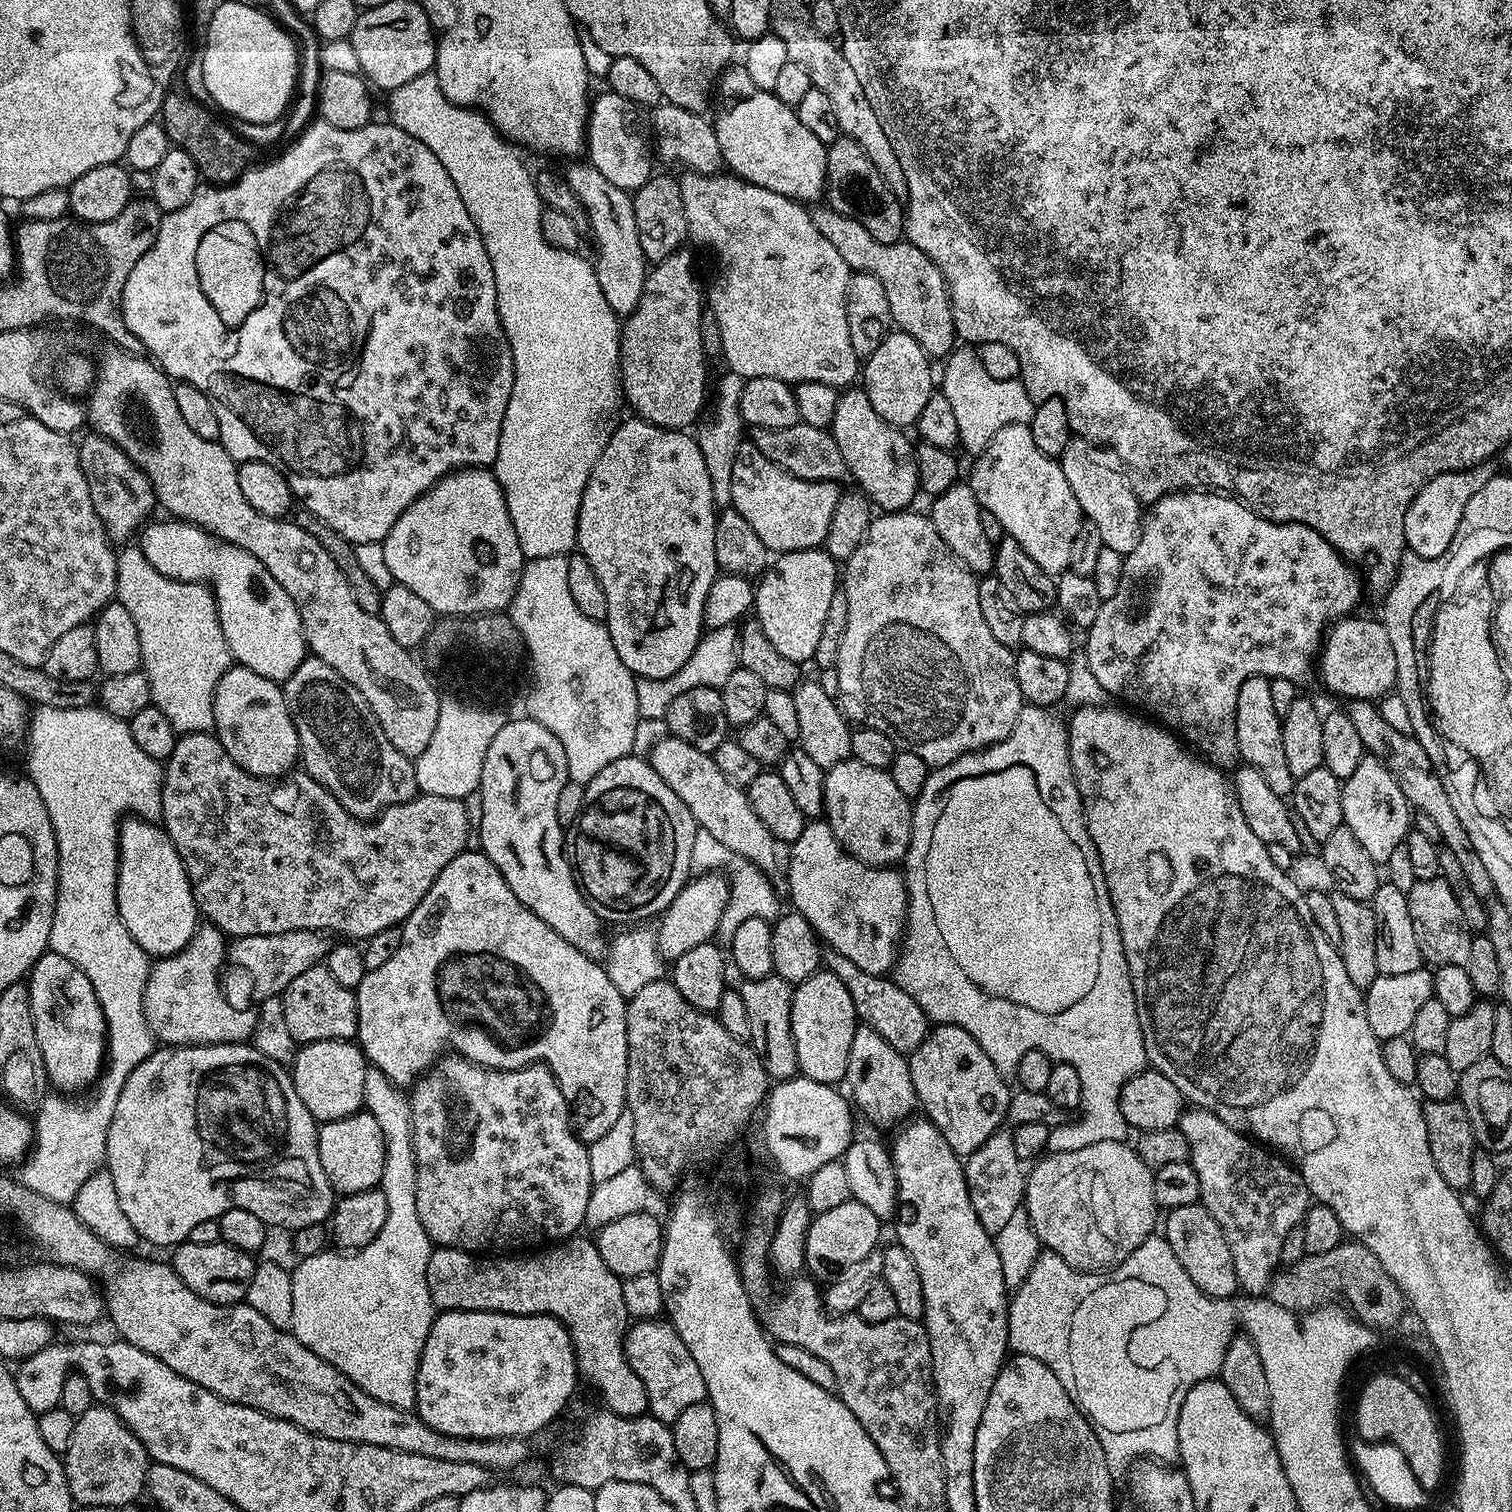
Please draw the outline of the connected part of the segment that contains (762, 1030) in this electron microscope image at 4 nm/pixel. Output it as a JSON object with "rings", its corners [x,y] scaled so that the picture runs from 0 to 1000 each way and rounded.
{"rings":[[[513,644],[503,648],[492,648],[490,651],[488,655],[491,663],[493,664],[493,670],[496,675],[496,690],[501,697],[509,715],[523,714],[529,708],[522,679],[524,651],[521,651],[517,646]]]}

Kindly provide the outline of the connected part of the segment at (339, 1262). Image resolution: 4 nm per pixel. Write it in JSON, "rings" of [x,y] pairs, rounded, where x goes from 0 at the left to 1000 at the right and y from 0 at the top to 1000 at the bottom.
{"rings":[[[244,706],[242,708],[242,721],[241,722],[241,733],[246,730],[246,733],[243,735],[245,737],[249,735],[247,740],[250,741],[250,745],[254,743],[253,750],[254,751],[254,757],[255,758],[255,766],[254,767],[254,773],[253,774],[253,779],[251,780],[251,786],[255,787],[257,786],[255,790],[255,807],[257,810],[253,809],[253,813],[250,813],[251,820],[247,819],[249,823],[245,821],[246,825],[242,823],[241,825],[235,827],[215,827],[211,828],[210,831],[202,831],[198,834],[198,837],[196,839],[192,839],[192,845],[194,849],[194,872],[192,876],[192,880],[194,884],[197,885],[197,888],[200,888],[200,890],[202,890],[205,893],[208,893],[208,896],[210,896],[210,898],[213,898],[216,901],[218,901],[218,903],[221,903],[226,909],[229,909],[229,911],[231,911],[231,914],[234,914],[241,921],[245,922],[245,924],[250,925],[251,927],[255,927],[261,931],[269,932],[272,933],[275,929],[275,917],[276,917],[276,906],[278,903],[279,891],[281,890],[282,884],[284,881],[284,877],[288,871],[288,864],[284,856],[284,851],[282,849],[282,835],[284,835],[284,829],[286,827],[286,819],[282,816],[282,813],[279,811],[279,806],[276,806],[276,794],[275,792],[275,769],[274,769],[274,758],[272,757],[272,737],[271,737],[271,731],[270,731],[270,725],[268,724],[263,718],[258,718],[258,713],[255,713],[255,710],[253,710],[253,708],[249,707],[246,709]]]}

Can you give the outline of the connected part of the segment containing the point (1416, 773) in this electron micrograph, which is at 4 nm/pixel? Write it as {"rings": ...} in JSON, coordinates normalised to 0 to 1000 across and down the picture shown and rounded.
{"rings":[[[892,463],[890,470],[893,478],[896,478],[896,483],[898,483],[898,488],[901,488],[903,498],[911,501],[927,520],[927,525],[930,525],[932,532],[938,539],[947,542],[951,546],[951,550],[955,555],[954,560],[959,565],[962,565],[962,573],[968,579],[972,589],[978,595],[981,595],[981,597],[986,596],[990,592],[990,589],[988,581],[985,581],[985,575],[982,571],[982,567],[975,554],[970,552],[970,546],[967,546],[967,541],[964,541],[962,533],[959,533],[959,525],[956,525],[956,520],[954,520],[943,496],[934,487],[925,485],[925,483],[922,483],[922,480],[919,480],[919,478],[914,475],[909,465],[904,463]]]}

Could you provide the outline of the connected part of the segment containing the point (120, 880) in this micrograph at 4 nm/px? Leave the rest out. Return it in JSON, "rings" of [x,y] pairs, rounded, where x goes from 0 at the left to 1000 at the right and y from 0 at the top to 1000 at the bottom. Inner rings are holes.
{"rings":[[[92,541],[79,543],[77,596],[78,604],[83,615],[86,615],[86,620],[89,620],[99,633],[114,632],[120,630],[130,617],[131,604],[123,573],[120,573],[120,567],[118,567],[115,557],[112,557],[105,544]]]}

